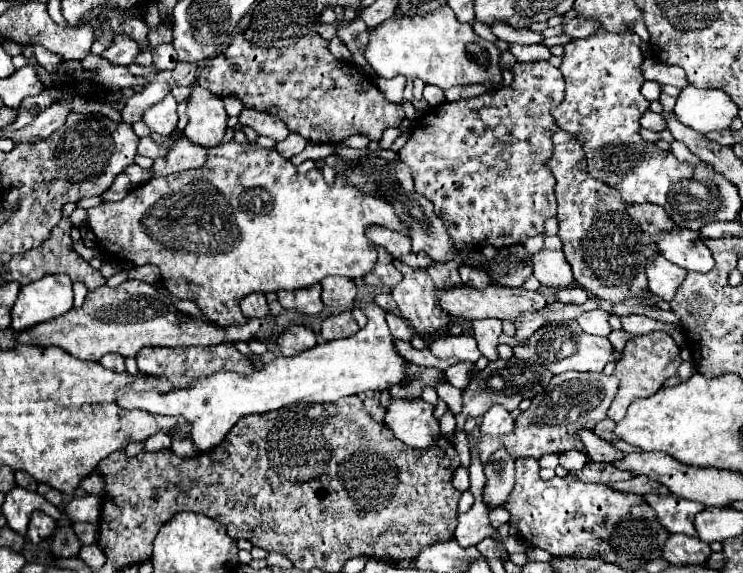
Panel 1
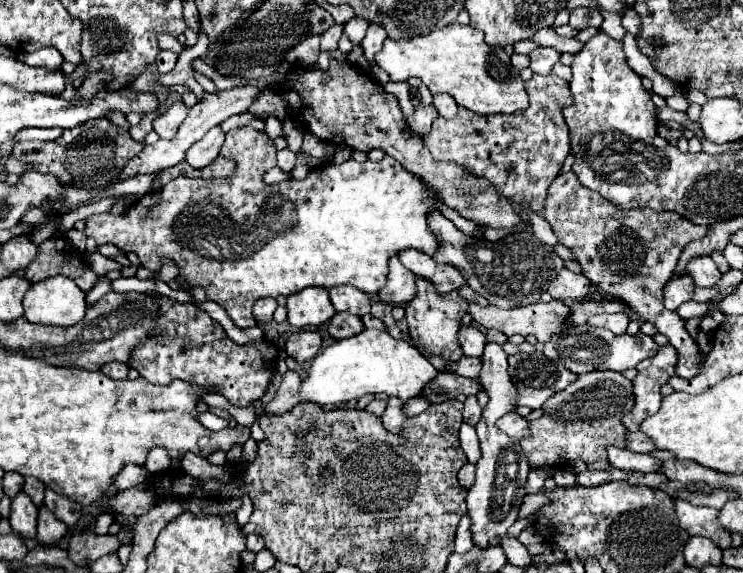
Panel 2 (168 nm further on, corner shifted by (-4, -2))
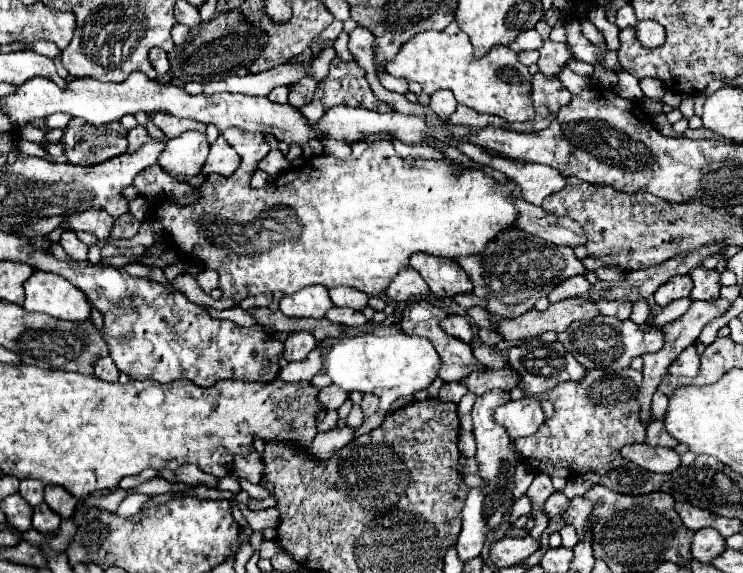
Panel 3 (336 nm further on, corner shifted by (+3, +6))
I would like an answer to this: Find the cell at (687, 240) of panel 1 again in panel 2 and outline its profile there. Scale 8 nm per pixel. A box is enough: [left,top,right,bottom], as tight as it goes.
[688,256,722,288]

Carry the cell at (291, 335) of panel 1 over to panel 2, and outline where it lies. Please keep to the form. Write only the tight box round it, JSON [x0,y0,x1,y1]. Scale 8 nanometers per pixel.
[286,332,322,362]

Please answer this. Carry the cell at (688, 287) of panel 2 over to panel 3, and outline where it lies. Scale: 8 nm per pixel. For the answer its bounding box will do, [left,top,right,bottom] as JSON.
[655,274,693,306]

